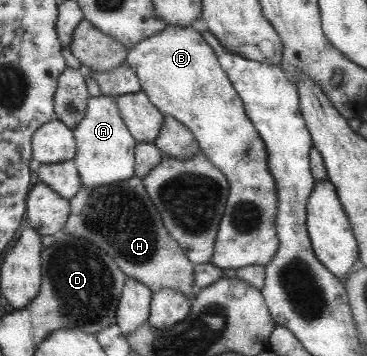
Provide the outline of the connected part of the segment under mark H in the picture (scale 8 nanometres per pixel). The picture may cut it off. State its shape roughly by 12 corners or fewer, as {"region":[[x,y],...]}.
{"region":[[144,179],[81,188],[64,233],[154,293],[196,296],[195,265]]}

